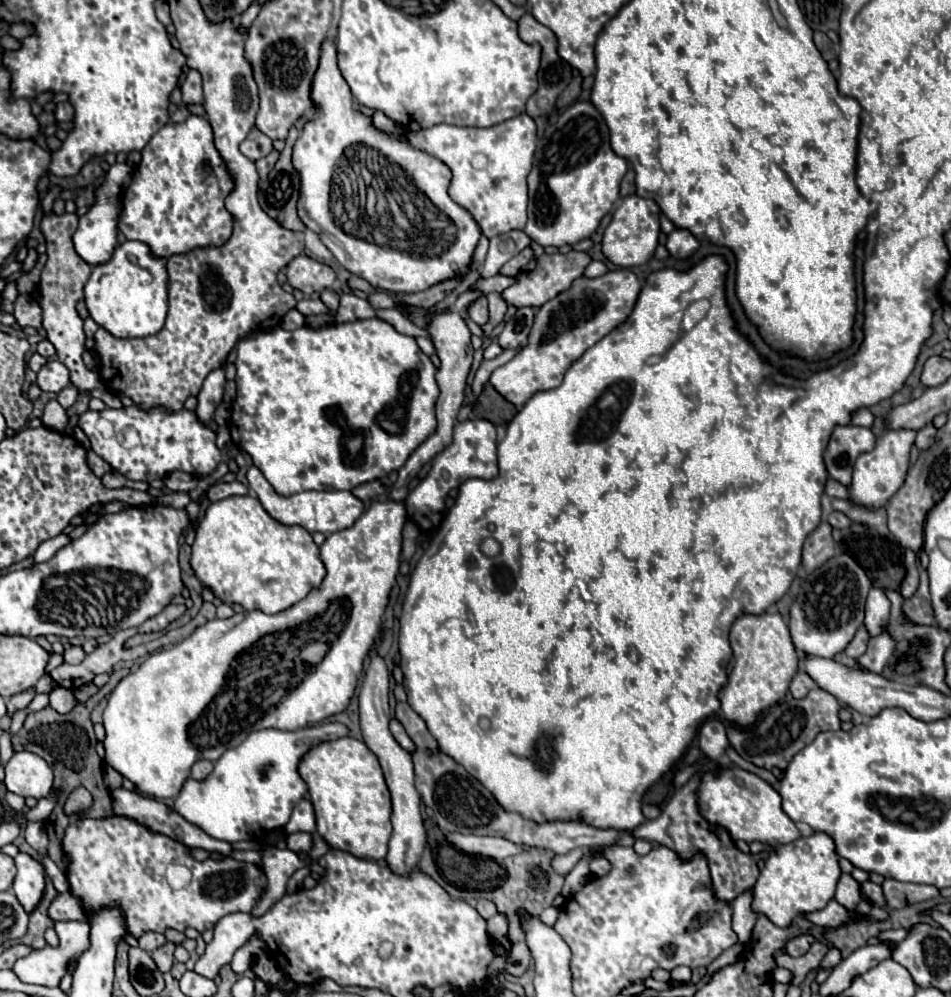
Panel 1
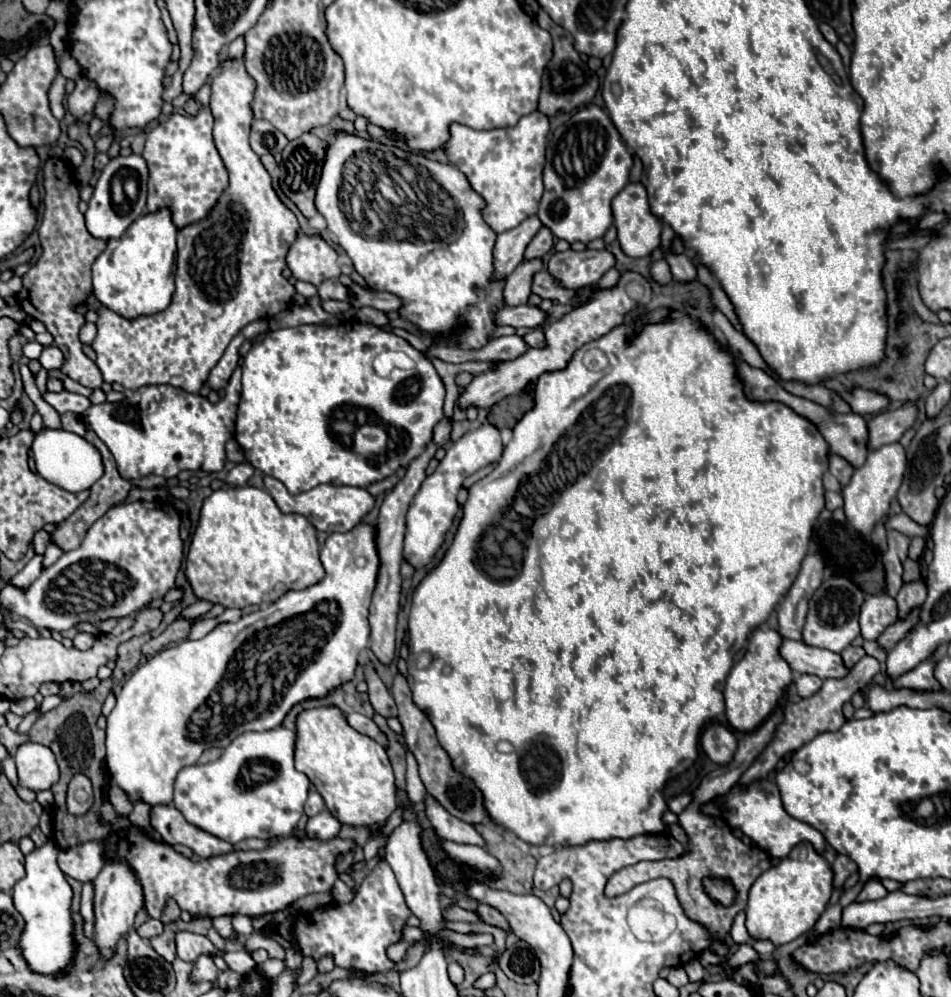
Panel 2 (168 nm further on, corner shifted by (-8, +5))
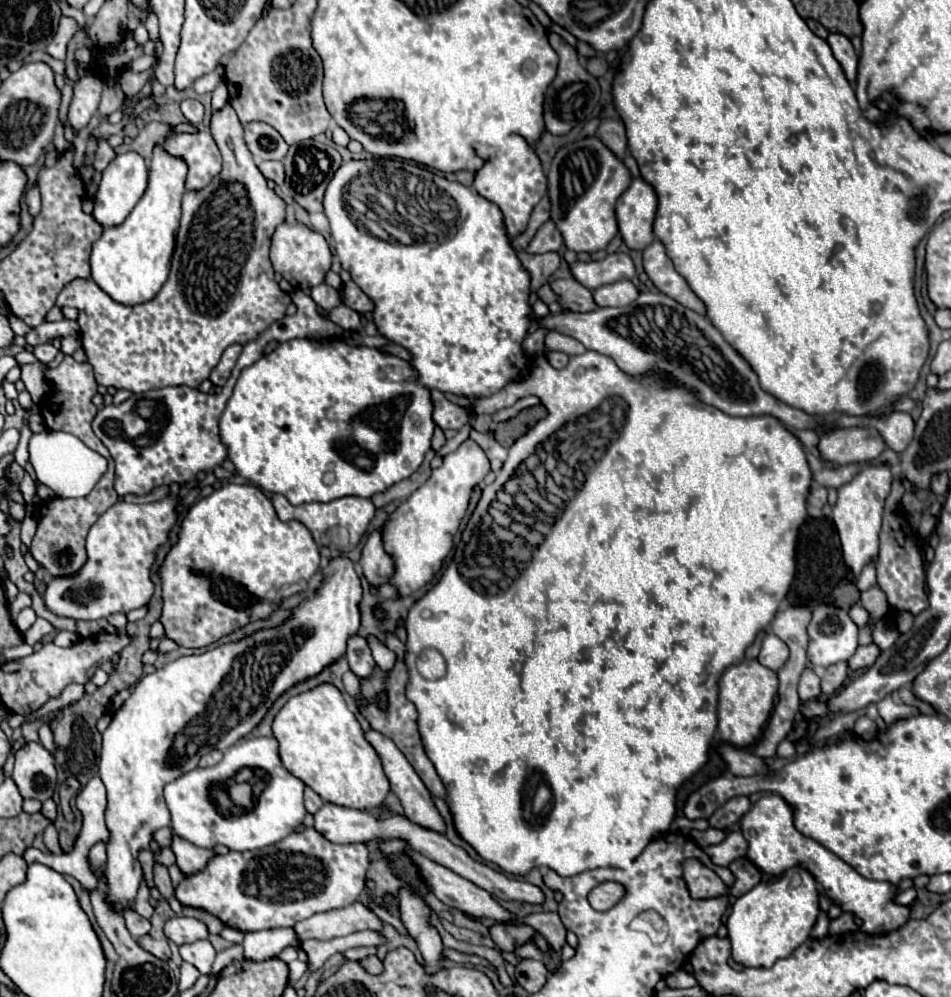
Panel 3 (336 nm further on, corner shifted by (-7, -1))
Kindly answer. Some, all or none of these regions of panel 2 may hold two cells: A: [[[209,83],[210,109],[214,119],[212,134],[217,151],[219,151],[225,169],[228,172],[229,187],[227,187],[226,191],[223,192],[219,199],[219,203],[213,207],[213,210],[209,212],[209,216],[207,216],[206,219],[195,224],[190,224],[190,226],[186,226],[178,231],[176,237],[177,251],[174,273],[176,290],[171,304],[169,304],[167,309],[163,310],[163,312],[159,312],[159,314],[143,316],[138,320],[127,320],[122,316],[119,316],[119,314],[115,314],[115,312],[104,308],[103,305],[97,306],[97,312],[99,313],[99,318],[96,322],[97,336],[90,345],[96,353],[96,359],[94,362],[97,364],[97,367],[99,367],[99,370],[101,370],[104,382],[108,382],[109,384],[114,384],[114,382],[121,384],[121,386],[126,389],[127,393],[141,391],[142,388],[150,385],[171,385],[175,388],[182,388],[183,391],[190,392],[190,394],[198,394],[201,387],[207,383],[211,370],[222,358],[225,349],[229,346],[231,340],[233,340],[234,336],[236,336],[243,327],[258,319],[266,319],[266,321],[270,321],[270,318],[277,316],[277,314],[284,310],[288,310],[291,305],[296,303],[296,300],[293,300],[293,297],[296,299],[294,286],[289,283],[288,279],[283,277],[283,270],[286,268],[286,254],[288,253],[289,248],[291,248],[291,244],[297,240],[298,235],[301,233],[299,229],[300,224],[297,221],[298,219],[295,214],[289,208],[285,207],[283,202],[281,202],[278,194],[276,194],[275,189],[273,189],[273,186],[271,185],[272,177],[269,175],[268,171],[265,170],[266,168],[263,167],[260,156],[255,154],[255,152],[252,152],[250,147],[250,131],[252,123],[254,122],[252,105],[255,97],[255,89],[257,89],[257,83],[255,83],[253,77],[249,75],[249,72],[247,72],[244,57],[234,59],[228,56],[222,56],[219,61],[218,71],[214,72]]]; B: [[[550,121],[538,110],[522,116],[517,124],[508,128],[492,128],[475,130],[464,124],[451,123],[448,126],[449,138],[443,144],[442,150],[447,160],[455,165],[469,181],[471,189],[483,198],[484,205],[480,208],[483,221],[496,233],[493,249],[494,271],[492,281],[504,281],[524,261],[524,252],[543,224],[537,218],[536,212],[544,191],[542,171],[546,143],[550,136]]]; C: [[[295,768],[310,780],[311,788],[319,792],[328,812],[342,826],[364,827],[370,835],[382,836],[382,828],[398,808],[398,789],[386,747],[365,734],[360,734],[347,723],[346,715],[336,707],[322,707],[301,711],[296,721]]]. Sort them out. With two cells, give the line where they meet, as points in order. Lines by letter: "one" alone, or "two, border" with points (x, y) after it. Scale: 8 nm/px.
A: one
B: two, border (535, 215), (523, 219), (515, 227), (501, 231), (496, 235)
C: one

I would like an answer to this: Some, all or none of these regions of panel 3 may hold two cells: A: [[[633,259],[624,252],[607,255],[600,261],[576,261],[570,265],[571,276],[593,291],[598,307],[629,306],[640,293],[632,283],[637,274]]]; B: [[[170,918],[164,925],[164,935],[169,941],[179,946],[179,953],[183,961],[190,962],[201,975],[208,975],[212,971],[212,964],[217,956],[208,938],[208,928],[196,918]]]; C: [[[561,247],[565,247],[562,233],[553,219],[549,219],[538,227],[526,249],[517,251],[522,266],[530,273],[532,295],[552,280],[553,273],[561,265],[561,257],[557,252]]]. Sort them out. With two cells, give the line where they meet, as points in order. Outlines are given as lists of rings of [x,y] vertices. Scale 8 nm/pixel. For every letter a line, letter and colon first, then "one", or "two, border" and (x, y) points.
A: two, border (631, 281), (621, 279), (600, 285), (593, 291)
B: two, border (206, 939), (202, 938), (186, 942), (179, 947)
C: two, border (524, 249), (530, 253), (556, 251)

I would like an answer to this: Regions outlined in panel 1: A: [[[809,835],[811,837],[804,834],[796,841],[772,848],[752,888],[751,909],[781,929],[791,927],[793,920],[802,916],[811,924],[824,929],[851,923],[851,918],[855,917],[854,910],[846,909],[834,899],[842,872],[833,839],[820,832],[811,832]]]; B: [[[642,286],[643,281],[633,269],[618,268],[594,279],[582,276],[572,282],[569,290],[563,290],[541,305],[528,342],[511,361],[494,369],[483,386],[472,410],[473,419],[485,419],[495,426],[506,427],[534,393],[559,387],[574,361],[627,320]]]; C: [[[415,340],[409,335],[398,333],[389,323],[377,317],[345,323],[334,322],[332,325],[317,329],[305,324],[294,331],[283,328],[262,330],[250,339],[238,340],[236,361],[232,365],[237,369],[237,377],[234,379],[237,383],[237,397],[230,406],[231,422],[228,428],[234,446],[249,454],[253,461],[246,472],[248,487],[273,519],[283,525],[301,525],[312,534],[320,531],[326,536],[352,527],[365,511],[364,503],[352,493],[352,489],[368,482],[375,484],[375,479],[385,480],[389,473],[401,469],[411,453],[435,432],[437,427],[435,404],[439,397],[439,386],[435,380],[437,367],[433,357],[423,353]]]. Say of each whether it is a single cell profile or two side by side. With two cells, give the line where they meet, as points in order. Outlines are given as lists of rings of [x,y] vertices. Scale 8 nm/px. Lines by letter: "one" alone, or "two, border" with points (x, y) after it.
A: two, border (833, 897), (823, 908), (808, 912), (804, 916)
B: two, border (488, 381), (503, 396), (517, 410)
C: two, border (252, 466), (280, 494), (285, 496), (310, 489), (345, 489), (351, 491)

